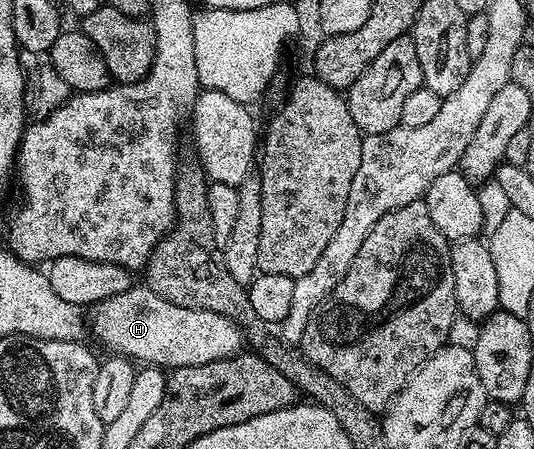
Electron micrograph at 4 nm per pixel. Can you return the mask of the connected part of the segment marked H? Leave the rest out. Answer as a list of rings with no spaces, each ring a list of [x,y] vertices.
[[[133,285],[126,292],[97,304],[92,312],[94,316],[90,321],[88,319],[88,325],[90,323],[95,337],[110,350],[107,352],[117,353],[142,365],[153,365],[163,369],[208,365],[208,361],[220,361],[239,354],[244,347],[241,328],[228,317],[200,309],[182,308],[158,296],[145,285]]]

